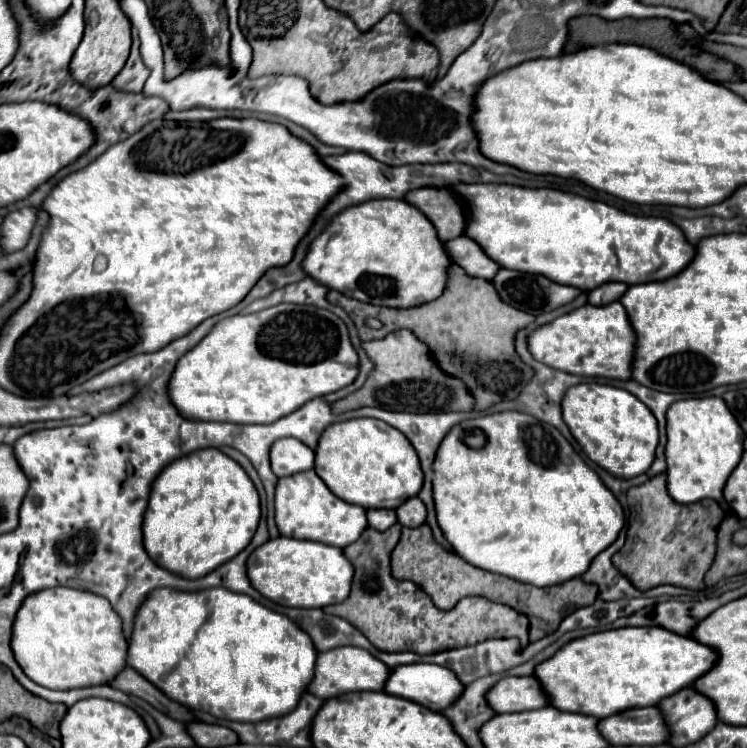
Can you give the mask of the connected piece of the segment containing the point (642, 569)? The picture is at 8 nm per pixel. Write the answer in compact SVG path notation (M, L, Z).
M657 474L655 478L649 478L645 484L629 488L627 492L631 516L629 516L629 534L623 550L619 550L613 556L613 564L619 568L619 572L625 572L625 576L639 588L641 592L651 590L655 586L671 584L671 586L681 586L689 590L703 590L703 574L707 572L707 566L711 566L713 556L715 556L715 536L717 536L717 526L723 520L723 510L715 500L699 500L693 504L677 504L669 492L667 492L667 474Z

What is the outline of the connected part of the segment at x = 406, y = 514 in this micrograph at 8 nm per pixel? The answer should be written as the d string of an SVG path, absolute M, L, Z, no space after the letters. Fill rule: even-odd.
M411 498L397 508L397 520L401 526L419 528L425 522L425 518L427 518L427 510L419 498Z

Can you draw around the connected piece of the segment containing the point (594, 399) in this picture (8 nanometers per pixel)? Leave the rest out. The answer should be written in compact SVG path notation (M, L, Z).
M577 384L563 398L563 420L589 460L617 478L645 474L659 444L657 420L631 392L607 384Z

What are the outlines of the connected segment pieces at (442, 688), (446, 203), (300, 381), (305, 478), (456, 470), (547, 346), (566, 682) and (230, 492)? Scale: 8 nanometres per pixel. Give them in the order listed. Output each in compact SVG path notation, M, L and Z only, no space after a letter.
M437 664L395 668L391 672L391 684L387 684L387 694L407 698L435 712L443 712L455 704L459 692L463 692L463 684L455 678L455 672Z
M419 188L405 196L405 202L419 208L435 226L439 240L447 242L465 230L465 210L459 196L447 188Z
M277 304L257 314L237 314L219 320L195 348L179 358L169 378L167 392L179 414L193 422L271 424L281 416L291 414L307 400L351 384L357 376L357 370L357 352L351 346L349 332L339 316L323 308Z
M315 470L299 472L297 476L287 476L279 480L275 492L275 522L283 536L295 536L299 540L315 540L337 548L345 548L357 542L363 530L369 526L367 510L337 498L315 474Z
M497 412L451 428L433 462L433 498L439 526L459 556L477 568L533 586L555 586L583 576L593 558L617 540L625 524L613 492L557 428L523 412Z
M611 302L607 306L585 304L533 330L527 336L527 348L535 360L569 374L629 380L635 334L625 308L619 302Z
M661 626L619 628L569 642L551 660L539 664L535 676L547 684L555 708L607 718L631 708L657 706L663 698L695 684L717 660L719 654L711 646Z
M199 450L175 460L153 482L143 520L145 550L165 570L199 578L243 552L259 518L259 494L245 470L221 450Z

